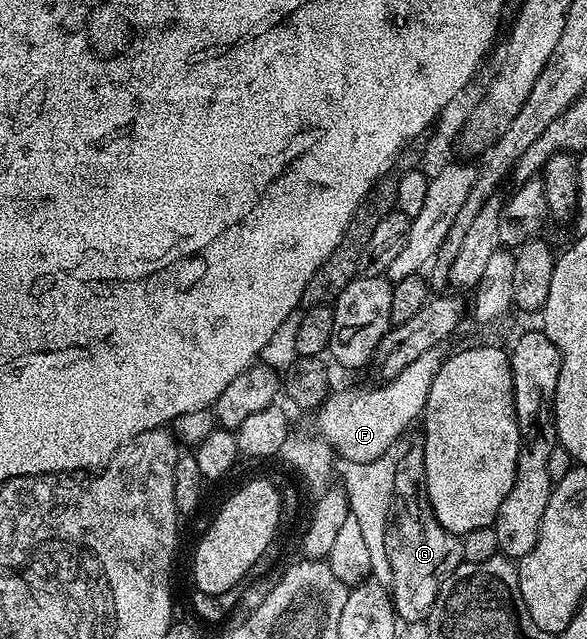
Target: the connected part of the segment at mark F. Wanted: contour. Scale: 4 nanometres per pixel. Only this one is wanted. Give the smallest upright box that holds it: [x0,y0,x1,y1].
[316,347,447,460]

